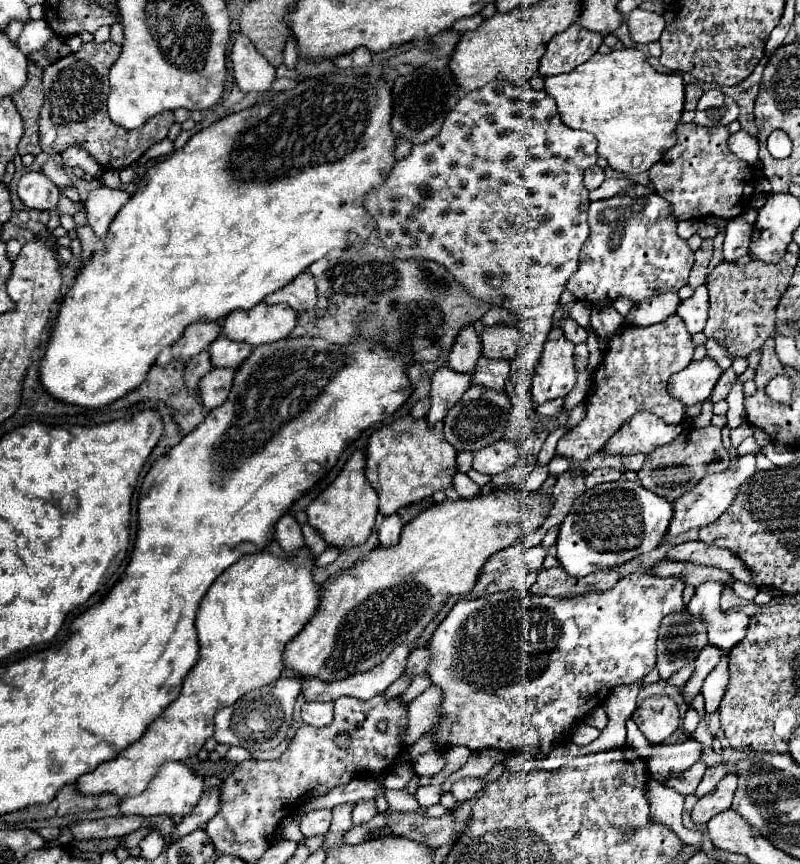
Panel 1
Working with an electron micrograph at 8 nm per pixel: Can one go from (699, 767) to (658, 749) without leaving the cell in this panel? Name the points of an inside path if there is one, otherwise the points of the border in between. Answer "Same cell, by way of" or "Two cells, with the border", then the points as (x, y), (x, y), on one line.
Two cells, with the border (665, 784), (667, 780), (681, 776), (684, 771), (687, 771), (696, 761), (700, 760)

